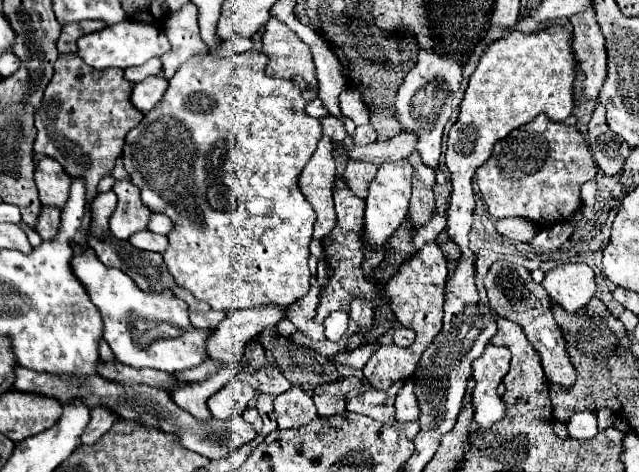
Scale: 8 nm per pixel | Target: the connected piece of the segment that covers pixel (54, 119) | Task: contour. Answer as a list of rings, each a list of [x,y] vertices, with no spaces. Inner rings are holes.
[[[60,55],[54,65],[54,77],[44,95],[44,105],[34,117],[38,137],[36,153],[60,159],[70,177],[82,175],[86,179],[88,203],[96,197],[96,185],[104,175],[112,173],[116,157],[122,153],[126,133],[142,121],[142,111],[130,101],[132,87],[122,69],[98,71],[76,55]],[[102,79],[106,79],[102,83]]]

